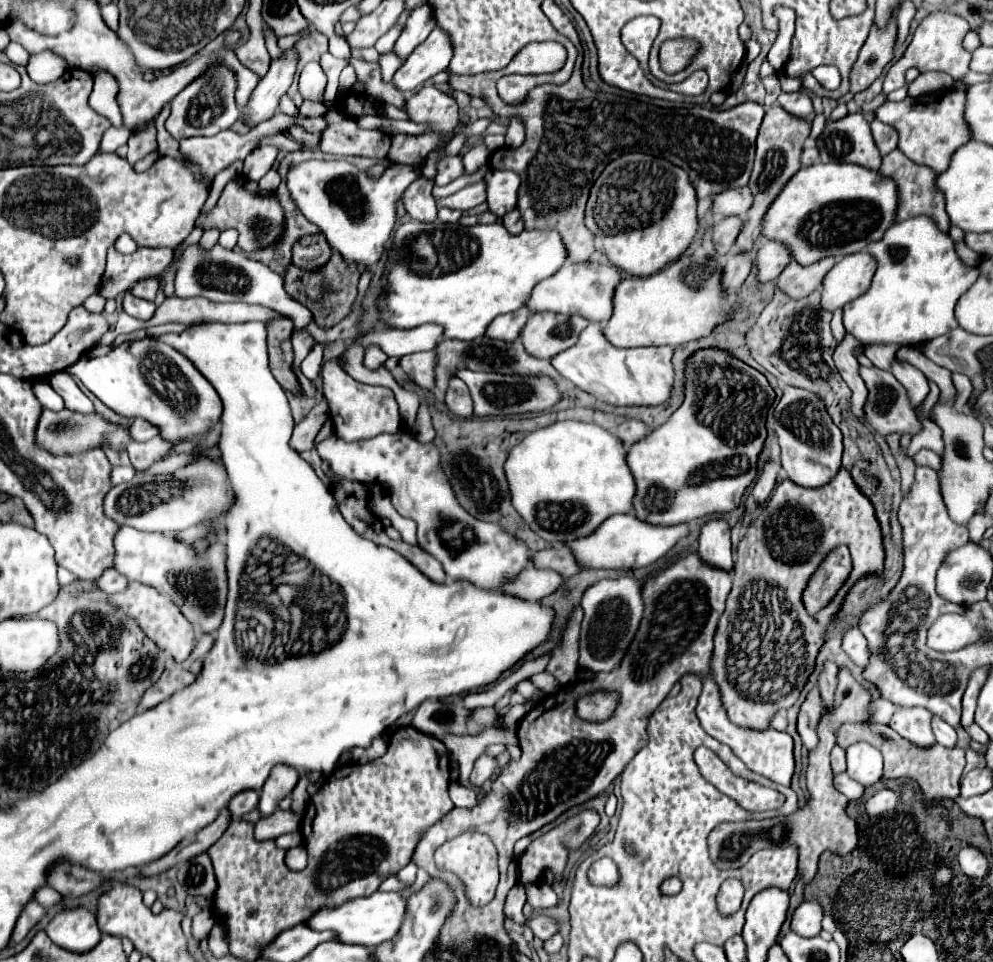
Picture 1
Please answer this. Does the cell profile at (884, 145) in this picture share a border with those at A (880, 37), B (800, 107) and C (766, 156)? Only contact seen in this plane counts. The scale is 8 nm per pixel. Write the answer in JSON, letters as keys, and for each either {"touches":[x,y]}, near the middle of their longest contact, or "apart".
{"A":"apart","B":"apart","C":"apart"}

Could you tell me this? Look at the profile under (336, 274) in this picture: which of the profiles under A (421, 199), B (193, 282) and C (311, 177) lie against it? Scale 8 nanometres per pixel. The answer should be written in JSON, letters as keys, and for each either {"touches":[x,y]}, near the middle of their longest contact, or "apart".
{"A":"apart","B":{"touches":[295,299]},"C":{"touches":[346,260]}}

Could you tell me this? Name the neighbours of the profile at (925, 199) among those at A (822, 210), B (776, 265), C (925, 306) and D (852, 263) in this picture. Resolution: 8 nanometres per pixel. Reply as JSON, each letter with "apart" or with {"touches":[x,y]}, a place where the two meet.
{"A":{"touches":[896,192]},"B":"apart","C":{"touches":[924,217]},"D":"apart"}

